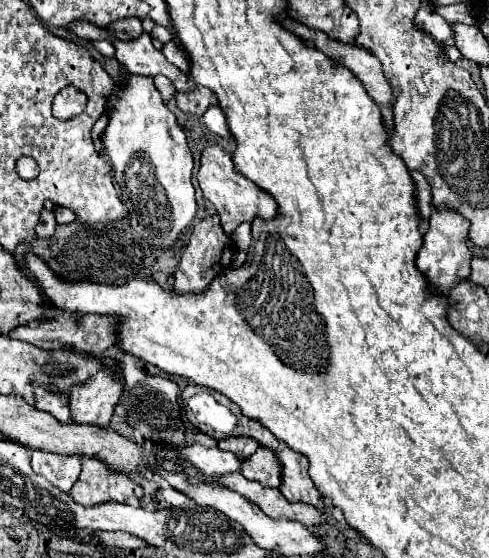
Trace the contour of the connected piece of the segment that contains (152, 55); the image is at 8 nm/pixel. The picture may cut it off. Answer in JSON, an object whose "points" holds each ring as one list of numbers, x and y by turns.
{"points":[[142,33,132,41,116,41,116,59,126,65,126,69,134,75,154,77,158,73,166,75,178,93,188,93,188,77,184,71,166,61,166,57,152,45,152,39]]}

